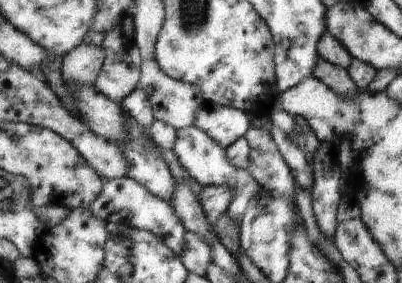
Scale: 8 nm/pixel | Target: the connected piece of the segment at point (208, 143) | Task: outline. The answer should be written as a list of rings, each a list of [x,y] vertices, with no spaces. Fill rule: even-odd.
[[[182,123],[180,129],[175,130],[175,144],[172,150],[178,156],[179,162],[183,164],[183,168],[189,173],[189,176],[201,185],[220,184],[235,191],[226,214],[233,219],[239,229],[239,223],[242,222],[242,217],[246,215],[249,203],[256,195],[262,194],[258,181],[247,169],[240,170],[232,165],[226,149],[217,144],[207,132],[202,131],[199,127],[191,123]]]

